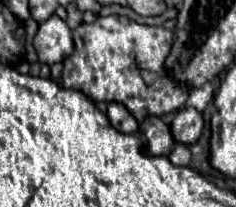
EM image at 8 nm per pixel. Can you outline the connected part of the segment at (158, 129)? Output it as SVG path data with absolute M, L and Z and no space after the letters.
M150 117L142 123L142 133L146 135L146 153L150 155L170 155L170 151L174 149L176 141L170 135L170 127L160 119L160 117Z

